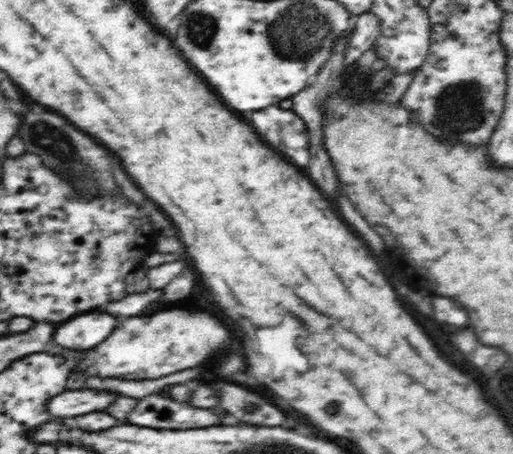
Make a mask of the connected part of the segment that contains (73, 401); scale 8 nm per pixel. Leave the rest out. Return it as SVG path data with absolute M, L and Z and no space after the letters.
M78 389L78 391L64 391L52 396L46 403L46 408L54 419L62 417L76 417L80 413L102 411L114 403L116 395L110 391L94 391L94 389Z

